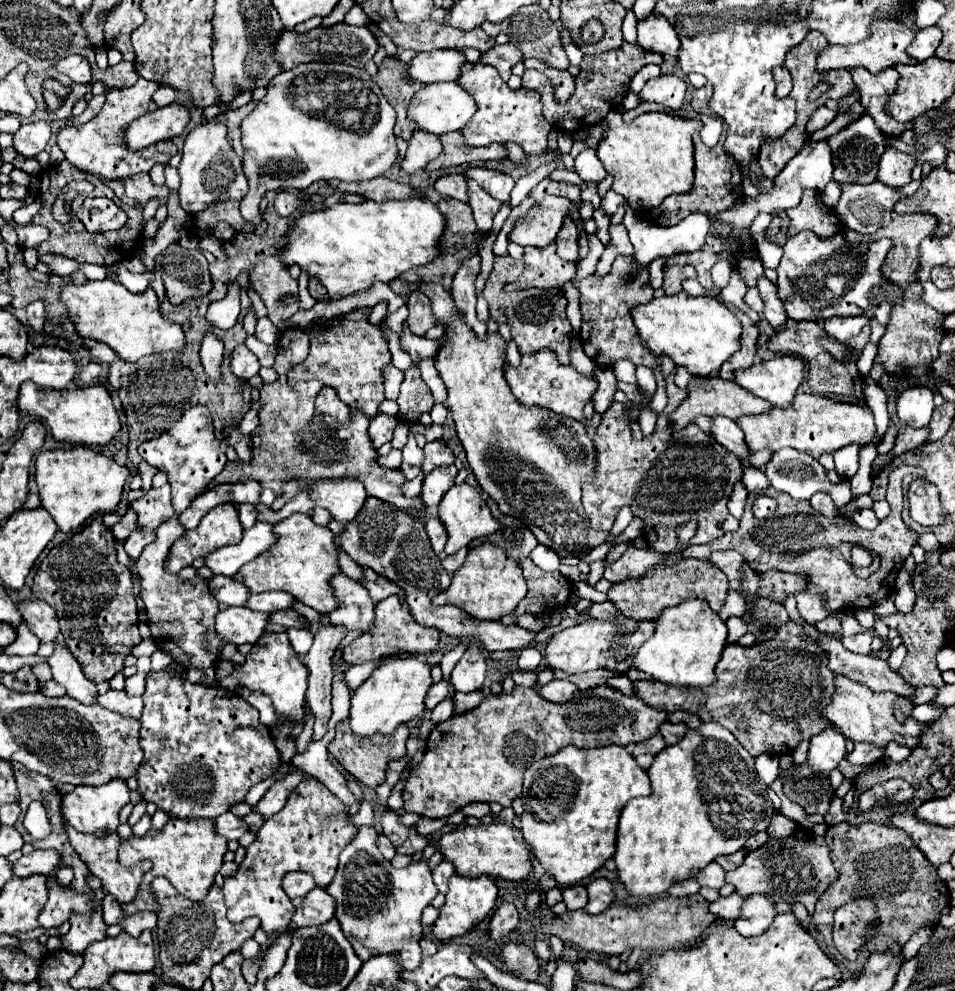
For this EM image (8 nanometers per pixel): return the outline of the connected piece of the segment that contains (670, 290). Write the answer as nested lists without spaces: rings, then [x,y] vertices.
[[[670,266],[670,268],[665,268],[665,272],[664,290],[666,290],[666,294],[678,294],[678,292],[682,292],[682,280],[690,278],[688,268]]]

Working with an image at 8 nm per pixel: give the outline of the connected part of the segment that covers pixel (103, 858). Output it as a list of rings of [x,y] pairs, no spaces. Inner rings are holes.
[[[66,826],[66,832],[68,832],[68,838],[76,850],[76,854],[86,862],[88,870],[98,876],[104,884],[104,890],[108,894],[112,894],[120,904],[128,904],[134,900],[136,892],[138,892],[138,886],[142,882],[142,876],[150,870],[150,862],[140,862],[140,866],[128,870],[128,868],[122,868],[120,862],[118,862],[118,848],[120,848],[120,836],[116,832],[112,832],[108,838],[96,838],[94,834],[80,834],[76,830],[72,830],[70,826]]]

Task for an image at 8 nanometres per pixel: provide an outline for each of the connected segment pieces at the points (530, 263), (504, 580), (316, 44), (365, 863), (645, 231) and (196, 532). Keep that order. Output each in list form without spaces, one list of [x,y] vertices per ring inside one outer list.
[[[556,244],[546,248],[524,248],[524,266],[524,272],[510,284],[510,290],[562,286],[576,276],[576,264],[562,260],[556,254]]]
[[[484,542],[480,546],[470,548],[462,568],[452,576],[452,584],[434,598],[434,604],[458,606],[476,620],[500,620],[502,616],[512,614],[516,610],[526,592],[526,580],[522,576],[520,564],[506,556],[500,546]]]
[[[346,22],[330,28],[318,26],[306,34],[296,34],[294,30],[284,28],[278,36],[278,48],[274,48],[274,54],[282,70],[290,70],[304,62],[342,62],[354,68],[364,68],[366,62],[370,62],[376,54],[376,38],[370,32],[364,32],[364,28],[356,28]]]
[[[360,828],[354,842],[342,850],[336,876],[326,892],[334,898],[334,916],[362,962],[376,954],[398,954],[404,970],[416,970],[422,960],[420,916],[422,910],[430,906],[438,890],[432,886],[428,862],[416,860],[406,868],[394,868],[380,854],[376,838],[376,828]]]
[[[609,190],[602,198],[600,208],[609,216],[612,216],[620,206],[623,206],[626,210],[624,226],[628,228],[628,236],[630,236],[630,242],[634,246],[634,256],[636,256],[636,262],[640,266],[648,266],[652,260],[656,260],[660,256],[672,256],[672,254],[678,254],[678,252],[696,252],[696,250],[700,250],[706,244],[706,238],[708,238],[708,234],[710,234],[710,230],[714,226],[714,218],[710,218],[708,214],[700,214],[700,212],[694,212],[694,214],[686,216],[684,220],[680,220],[676,226],[670,226],[670,228],[654,226],[652,222],[640,218],[628,206],[626,200],[613,190]]]
[[[220,504],[216,508],[212,508],[196,528],[192,530],[186,530],[182,538],[178,538],[170,549],[169,556],[164,562],[164,568],[170,572],[170,574],[178,574],[182,568],[190,566],[196,558],[204,558],[208,552],[212,550],[218,550],[222,546],[228,546],[228,544],[236,544],[240,542],[242,538],[242,526],[240,526],[240,520],[238,520],[238,510],[234,504]]]

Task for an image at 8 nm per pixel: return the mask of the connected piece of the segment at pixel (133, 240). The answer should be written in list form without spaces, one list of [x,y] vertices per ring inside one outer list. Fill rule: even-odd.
[[[60,190],[54,194],[54,192],[48,192],[46,198],[40,194],[40,202],[44,202],[42,210],[36,214],[36,218],[32,220],[34,224],[42,224],[50,230],[50,238],[42,244],[36,246],[38,254],[62,254],[66,258],[72,258],[76,260],[78,264],[100,264],[100,266],[112,266],[116,264],[118,260],[126,260],[132,256],[132,250],[138,246],[138,242],[142,240],[142,206],[126,206],[126,214],[128,214],[128,222],[116,230],[116,232],[104,232],[104,234],[88,234],[84,224],[80,220],[74,220],[70,224],[60,224],[52,218],[52,200],[56,200],[56,196],[60,194]]]

